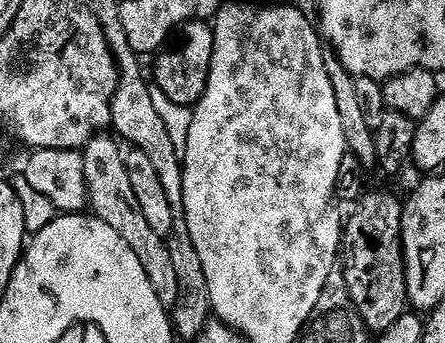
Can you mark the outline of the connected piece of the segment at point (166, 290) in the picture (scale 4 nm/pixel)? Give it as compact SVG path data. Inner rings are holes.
M111 135L92 137L91 142L82 150L90 212L99 220L109 223L109 227L113 227L113 231L117 231L117 235L129 243L131 250L141 259L141 267L145 267L145 275L149 275L149 283L153 283L157 299L161 299L163 305L173 307L177 303L179 283L173 258L169 256L169 247L164 237L149 227L145 214L141 212L141 203L137 203L137 194L129 179L127 158L124 150L119 150L120 142L114 136L107 136Z

